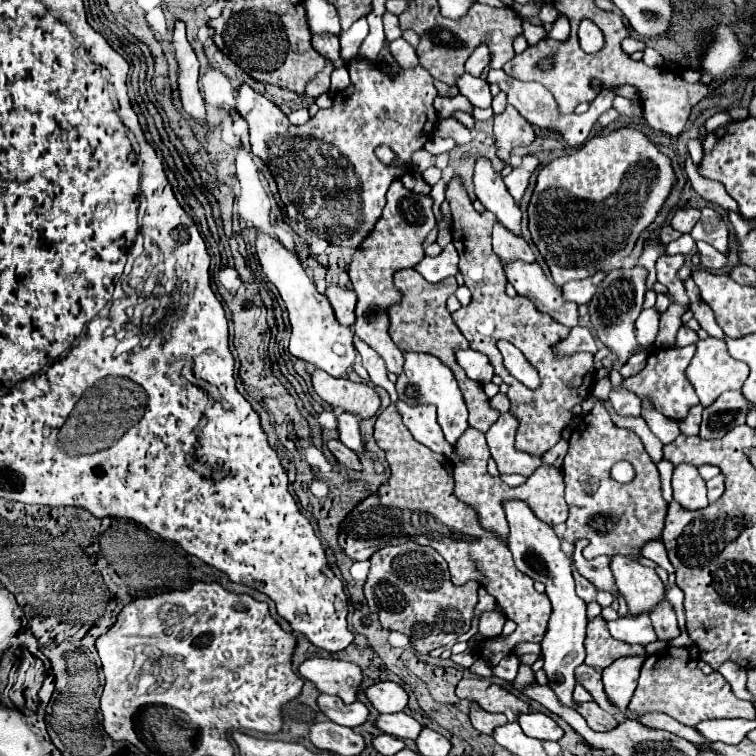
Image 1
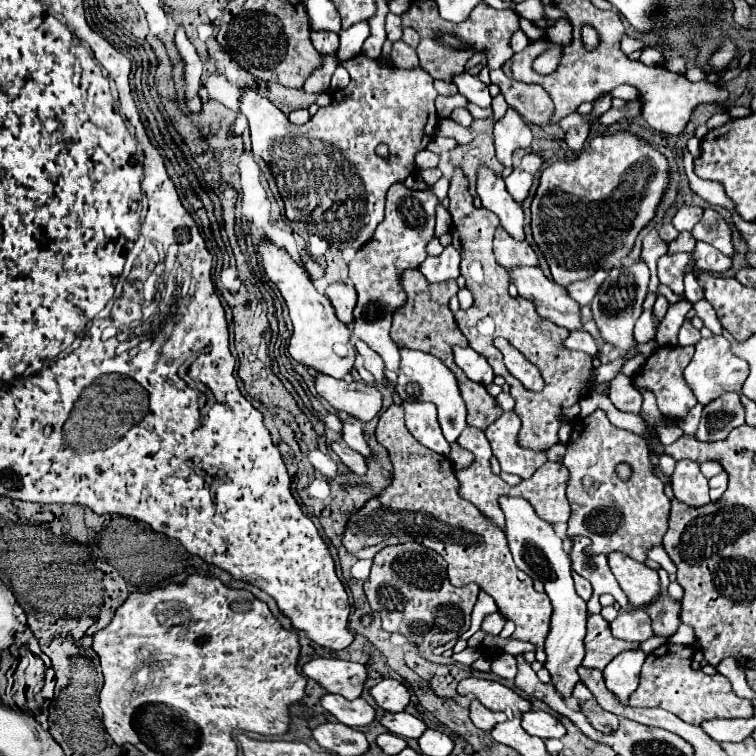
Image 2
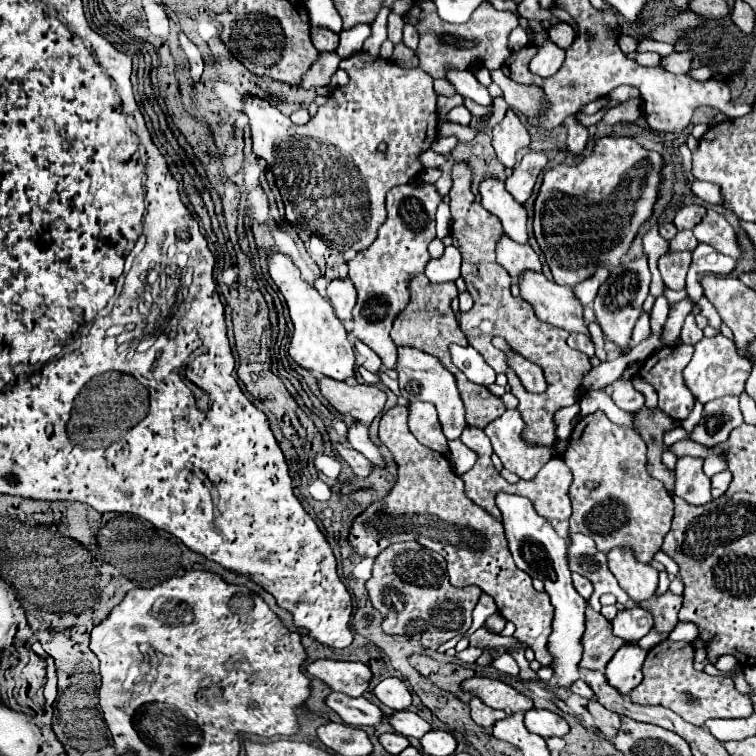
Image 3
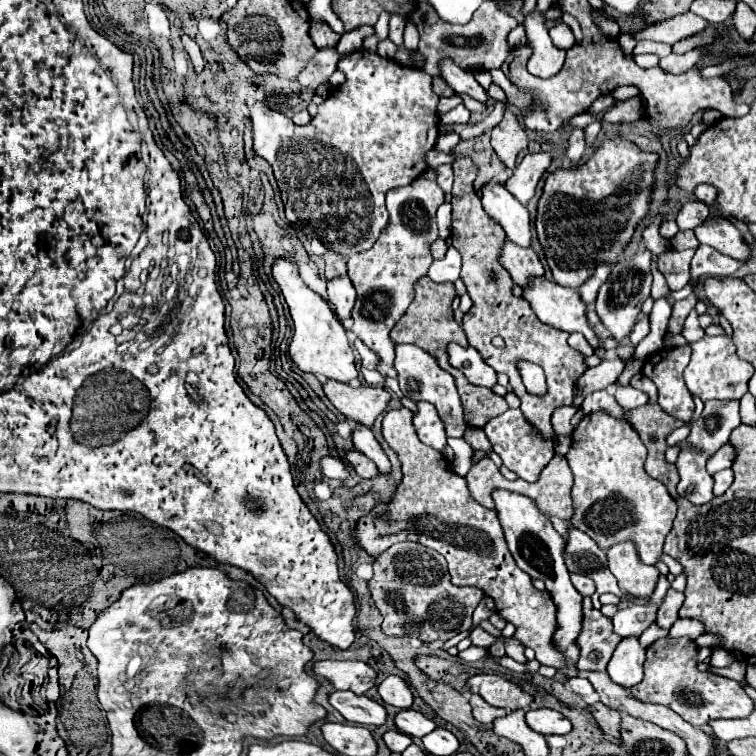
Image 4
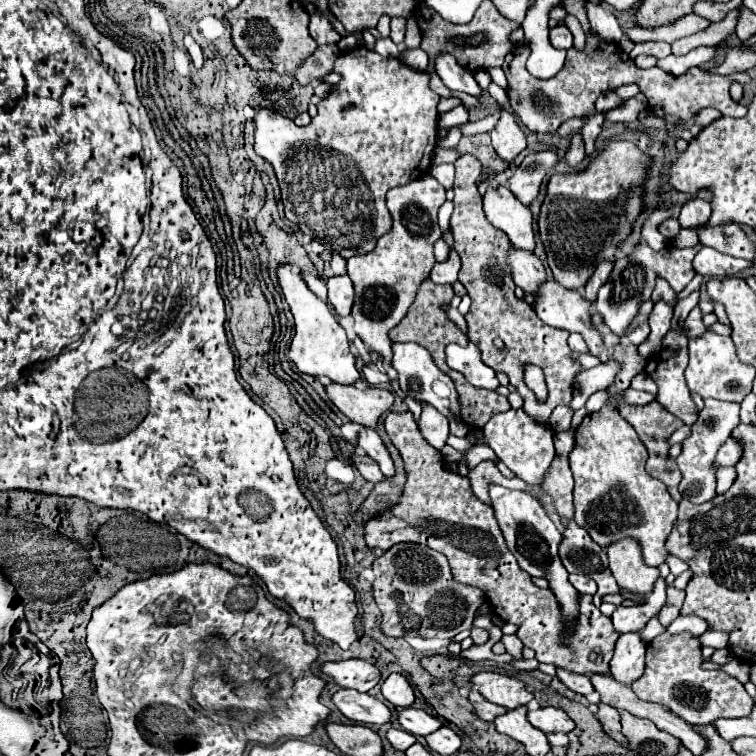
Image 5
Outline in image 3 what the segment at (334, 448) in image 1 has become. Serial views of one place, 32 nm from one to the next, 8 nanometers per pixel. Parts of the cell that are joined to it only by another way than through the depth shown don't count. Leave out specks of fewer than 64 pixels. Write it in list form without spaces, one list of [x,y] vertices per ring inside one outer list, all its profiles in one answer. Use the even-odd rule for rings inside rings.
[[[340,444],[340,446],[334,446],[336,448],[336,452],[338,452],[338,456],[354,470],[354,474],[356,476],[360,476],[360,478],[366,478],[366,476],[370,476],[372,474],[372,470],[374,470],[374,464],[372,462],[368,462],[368,458],[364,458],[358,450],[352,450],[352,448],[348,448],[346,444]]]

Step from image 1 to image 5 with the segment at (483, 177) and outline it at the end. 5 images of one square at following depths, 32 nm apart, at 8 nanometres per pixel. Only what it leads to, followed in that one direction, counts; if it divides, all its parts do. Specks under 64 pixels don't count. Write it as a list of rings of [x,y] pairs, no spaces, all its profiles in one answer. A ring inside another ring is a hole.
[[[506,186],[486,192],[484,212],[488,222],[502,230],[514,248],[534,252],[536,240],[532,228],[532,212]]]

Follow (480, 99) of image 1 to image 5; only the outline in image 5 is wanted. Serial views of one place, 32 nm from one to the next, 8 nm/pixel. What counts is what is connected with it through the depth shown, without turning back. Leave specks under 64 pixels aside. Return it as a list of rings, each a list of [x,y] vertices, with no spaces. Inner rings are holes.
[[[438,54],[438,58],[434,60],[434,68],[436,74],[440,76],[440,80],[444,84],[448,84],[450,90],[458,90],[458,92],[466,92],[472,96],[480,96],[480,86],[476,84],[474,76],[470,70],[462,68],[456,58],[452,58],[452,54]]]

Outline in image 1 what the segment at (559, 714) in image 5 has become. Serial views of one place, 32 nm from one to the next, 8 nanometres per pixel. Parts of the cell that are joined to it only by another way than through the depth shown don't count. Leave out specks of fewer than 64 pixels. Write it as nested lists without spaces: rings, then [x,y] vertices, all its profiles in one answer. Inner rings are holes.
[[[528,712],[518,716],[518,722],[524,730],[524,734],[540,740],[560,740],[564,736],[564,730],[556,724],[556,720],[544,712]]]

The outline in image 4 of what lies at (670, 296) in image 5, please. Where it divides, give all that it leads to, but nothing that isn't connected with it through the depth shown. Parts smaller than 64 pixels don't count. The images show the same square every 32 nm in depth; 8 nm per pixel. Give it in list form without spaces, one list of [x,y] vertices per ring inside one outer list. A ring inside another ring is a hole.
[[[654,270],[654,284],[652,284],[652,298],[658,300],[658,298],[666,298],[670,300],[670,288],[666,284],[666,280],[662,278],[662,274],[658,270]]]

